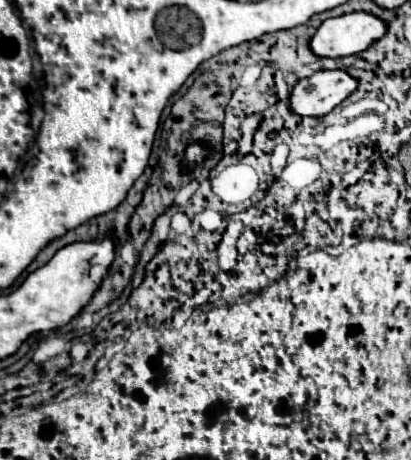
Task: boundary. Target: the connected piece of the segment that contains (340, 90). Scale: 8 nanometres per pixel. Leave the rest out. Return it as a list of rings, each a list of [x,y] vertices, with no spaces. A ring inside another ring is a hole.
[[[320,70],[308,78],[302,78],[292,90],[292,110],[300,116],[326,116],[342,100],[346,100],[358,88],[358,80],[346,70]]]

